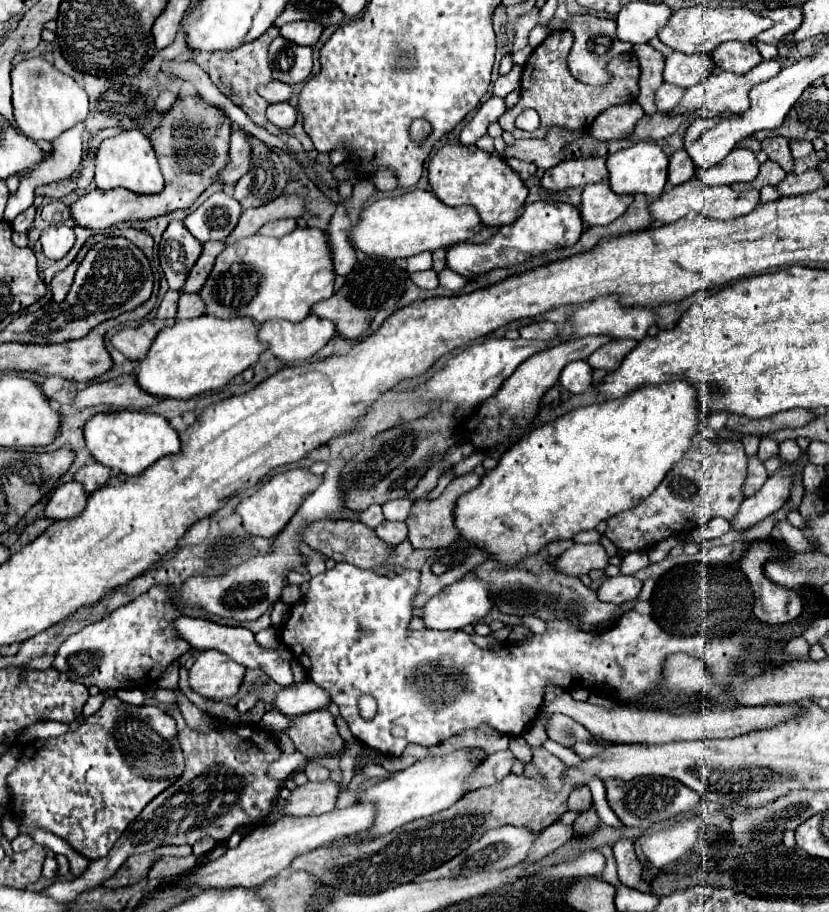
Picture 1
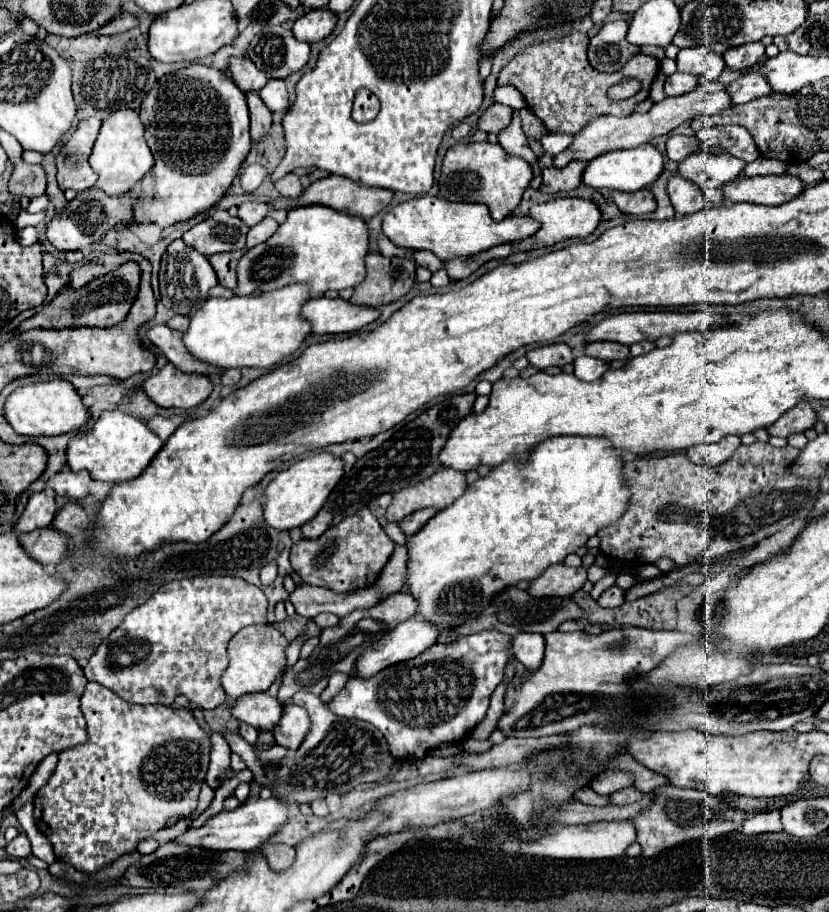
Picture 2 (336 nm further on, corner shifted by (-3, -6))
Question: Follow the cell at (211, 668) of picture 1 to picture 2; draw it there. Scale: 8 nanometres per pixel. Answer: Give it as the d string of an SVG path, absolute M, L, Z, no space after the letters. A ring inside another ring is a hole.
M269 623L265 625L251 625L241 629L231 641L229 641L229 665L223 671L221 685L229 699L239 699L249 693L261 693L271 687L275 677L285 669L285 637Z

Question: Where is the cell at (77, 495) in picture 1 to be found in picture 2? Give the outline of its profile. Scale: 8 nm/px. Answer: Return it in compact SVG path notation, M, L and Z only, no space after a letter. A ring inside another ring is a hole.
M33 493L29 497L29 503L21 515L21 519L15 523L15 531L19 533L31 533L35 529L49 527L53 517L57 513L57 503L51 493Z

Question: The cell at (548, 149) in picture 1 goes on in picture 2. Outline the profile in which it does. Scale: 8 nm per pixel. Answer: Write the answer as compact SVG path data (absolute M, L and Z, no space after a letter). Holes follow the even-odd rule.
M703 83L695 91L679 97L665 97L661 103L655 103L647 113L631 113L627 117L595 117L595 121L589 121L577 135L573 135L573 143L553 157L553 165L557 169L563 169L571 161L591 161L603 153L617 151L617 149L631 149L639 147L643 143L649 143L655 137L667 135L675 127L679 127L685 121L691 121L697 115L715 115L723 109L731 107L731 99L725 91L723 83Z

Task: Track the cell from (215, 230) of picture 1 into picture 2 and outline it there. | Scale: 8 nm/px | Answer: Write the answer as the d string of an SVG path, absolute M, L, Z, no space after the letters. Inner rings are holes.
M217 209L211 217L183 233L183 241L205 257L225 251L243 251L249 227L227 209Z

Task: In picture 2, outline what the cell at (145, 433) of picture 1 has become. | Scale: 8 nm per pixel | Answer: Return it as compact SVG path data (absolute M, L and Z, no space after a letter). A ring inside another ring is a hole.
M103 411L93 425L93 431L83 437L73 437L67 447L67 465L73 471L87 469L95 481L127 483L143 473L153 457L163 447L163 441L137 417L123 411Z

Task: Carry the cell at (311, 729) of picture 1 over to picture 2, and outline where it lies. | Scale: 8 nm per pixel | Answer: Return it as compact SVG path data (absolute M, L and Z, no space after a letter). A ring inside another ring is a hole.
M285 701L283 717L277 723L277 727L273 729L273 737L275 737L277 745L287 749L286 756L280 762L281 765L293 759L299 745L303 743L303 737L307 737L309 729L311 729L311 719L309 719L307 711L291 701Z

